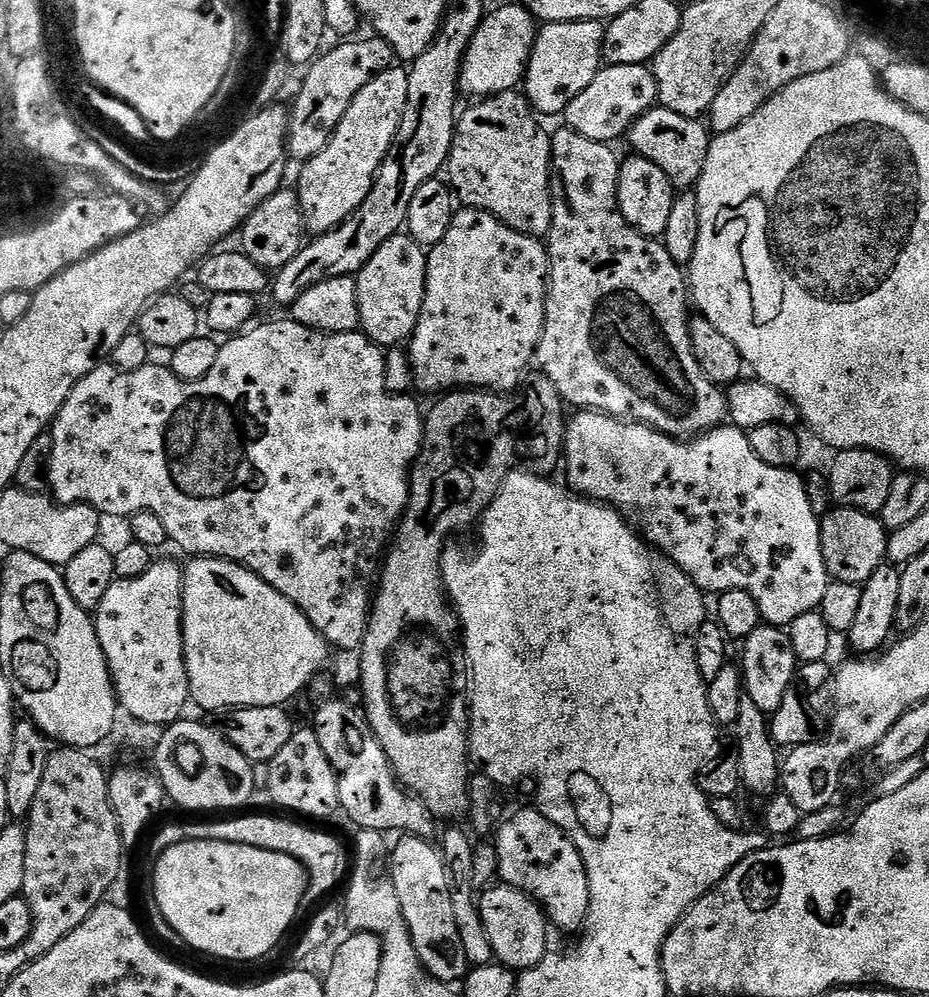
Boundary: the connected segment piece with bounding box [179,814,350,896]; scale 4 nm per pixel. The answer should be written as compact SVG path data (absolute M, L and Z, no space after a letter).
M232 814L229 816L232 816L229 818L229 820L220 820L224 818L196 818L193 820L196 820L193 822L193 824L184 824L180 828L179 835L183 837L185 840L217 840L218 842L234 842L235 844L241 844L242 846L258 846L258 850L274 850L275 852L281 852L282 854L290 854L290 858L294 858L298 863L301 864L302 867L304 867L305 873L310 877L310 884L312 887L312 884L314 887L317 888L318 891L321 892L322 895L328 896L331 894L332 891L336 888L336 883L343 881L345 879L346 873L349 871L350 868L350 856L348 853L348 856L346 853L344 853L344 848L342 845L340 845L340 840L336 836L331 836L328 832L319 832L316 828L311 828L311 823L308 822L301 822L299 819L296 818L289 818L287 815L284 814L276 814L280 816L240 816L244 814Z

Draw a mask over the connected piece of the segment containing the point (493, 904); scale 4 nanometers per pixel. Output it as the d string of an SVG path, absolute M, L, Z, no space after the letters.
M503 882L493 883L483 891L484 893L478 896L478 907L495 963L511 969L516 974L538 966L538 962L542 962L550 952L550 947L548 948L550 925L539 902L521 888Z

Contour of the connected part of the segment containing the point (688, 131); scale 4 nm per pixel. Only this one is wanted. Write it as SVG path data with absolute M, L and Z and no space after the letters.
M653 106L632 123L626 133L626 140L632 143L631 151L635 155L654 162L654 166L658 166L658 170L670 178L673 189L688 190L700 180L708 153L710 132L700 120L691 120L682 114L674 114L674 110Z

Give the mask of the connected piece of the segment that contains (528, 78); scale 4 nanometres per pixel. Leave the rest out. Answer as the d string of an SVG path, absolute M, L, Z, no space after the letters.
M579 20L545 23L537 31L522 81L522 91L537 113L559 117L569 102L594 82L602 67L604 30L599 20Z

